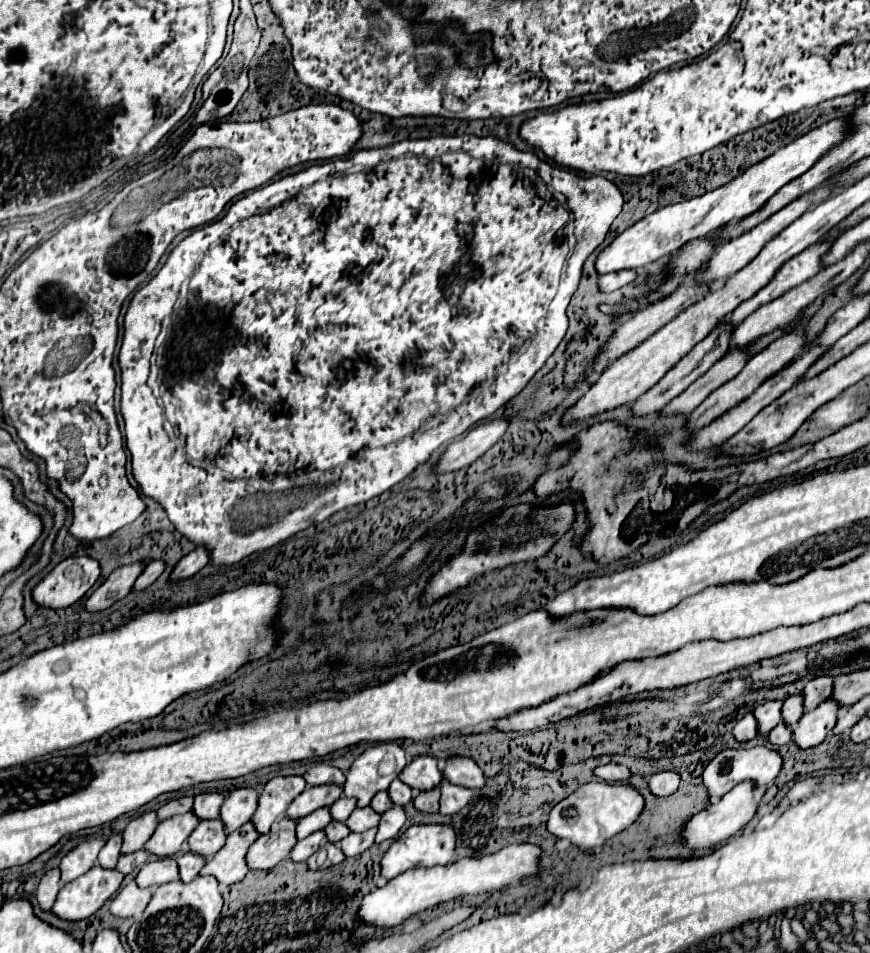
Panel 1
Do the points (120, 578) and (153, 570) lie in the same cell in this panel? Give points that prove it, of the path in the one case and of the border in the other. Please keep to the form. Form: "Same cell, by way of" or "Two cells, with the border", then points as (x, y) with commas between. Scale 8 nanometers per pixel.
Two cells, with the border (132, 592), (135, 581), (139, 578), (139, 575), (143, 573), (144, 568), (147, 567), (150, 561)

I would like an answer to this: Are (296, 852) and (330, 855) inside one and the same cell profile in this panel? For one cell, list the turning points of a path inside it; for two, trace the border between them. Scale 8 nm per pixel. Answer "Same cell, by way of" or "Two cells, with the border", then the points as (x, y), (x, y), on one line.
Two cells, with the border (306, 862), (307, 859), (311, 857), (311, 855), (315, 854), (315, 851), (319, 850), (319, 847), (322, 845), (322, 842), (326, 841)

